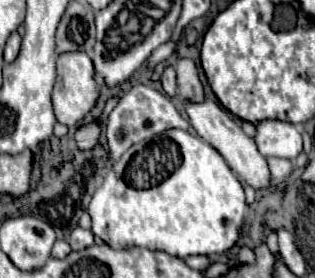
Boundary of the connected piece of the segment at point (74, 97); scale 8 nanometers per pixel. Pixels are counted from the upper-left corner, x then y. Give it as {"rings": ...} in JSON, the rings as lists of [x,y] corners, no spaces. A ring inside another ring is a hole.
{"rings":[[[62,53],[56,61],[58,79],[52,93],[56,119],[72,127],[96,103],[98,89],[94,81],[94,67],[86,53]]]}

